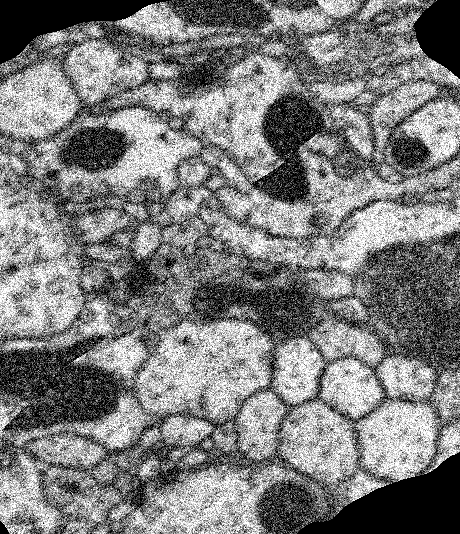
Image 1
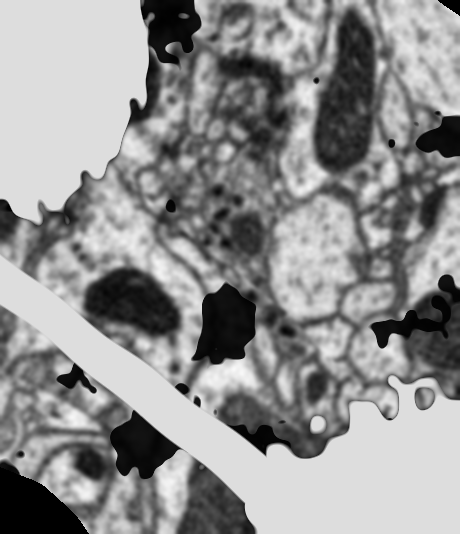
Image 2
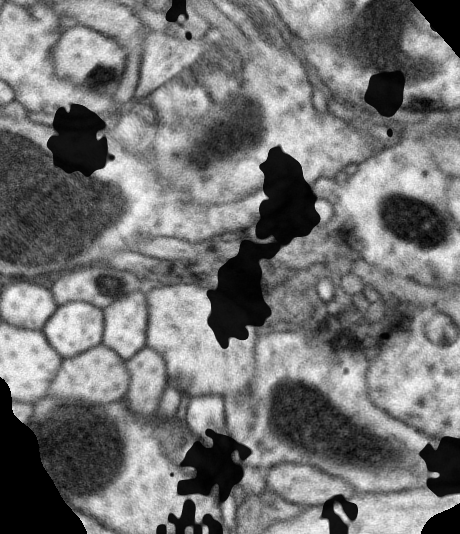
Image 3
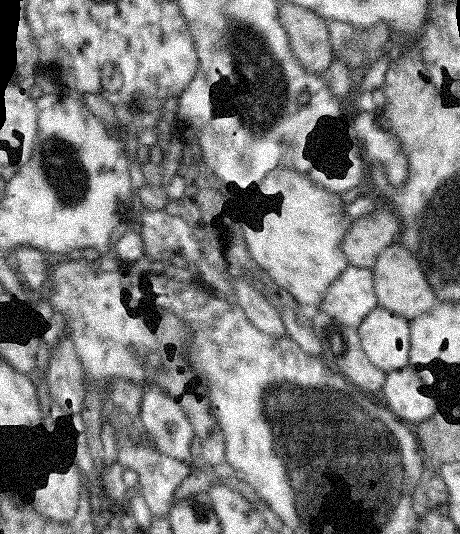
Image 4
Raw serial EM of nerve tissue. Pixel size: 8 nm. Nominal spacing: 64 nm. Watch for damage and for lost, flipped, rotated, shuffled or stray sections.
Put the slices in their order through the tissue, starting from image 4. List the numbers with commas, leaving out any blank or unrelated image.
4, 3, 2, 1

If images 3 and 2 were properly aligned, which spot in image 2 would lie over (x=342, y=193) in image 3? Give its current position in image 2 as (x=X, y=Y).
(x=125, y=160)

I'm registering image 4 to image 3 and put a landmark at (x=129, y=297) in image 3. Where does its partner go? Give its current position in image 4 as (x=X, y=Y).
(x=331, y=316)

